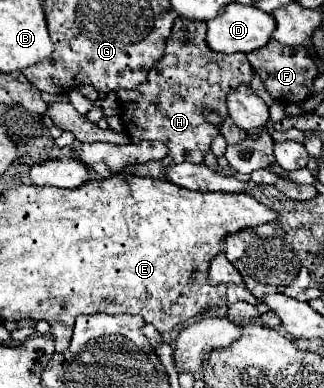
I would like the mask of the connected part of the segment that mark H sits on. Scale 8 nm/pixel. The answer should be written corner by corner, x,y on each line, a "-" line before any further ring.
181,17
175,19
171,37
167,39
165,55
153,65
147,81
133,91
117,91
121,101
121,119
125,121
127,135
131,137
131,141
141,143
145,139
157,139
169,147
167,160
129,167
129,171
137,176
163,179
163,167
167,165
183,161
203,163
203,157
211,149
211,141
219,135
219,129
207,123
201,113
205,109
213,109
225,119
225,97
235,91
235,85
251,83
253,79
247,55
228,55
211,51
205,43
205,31
205,21
191,21

